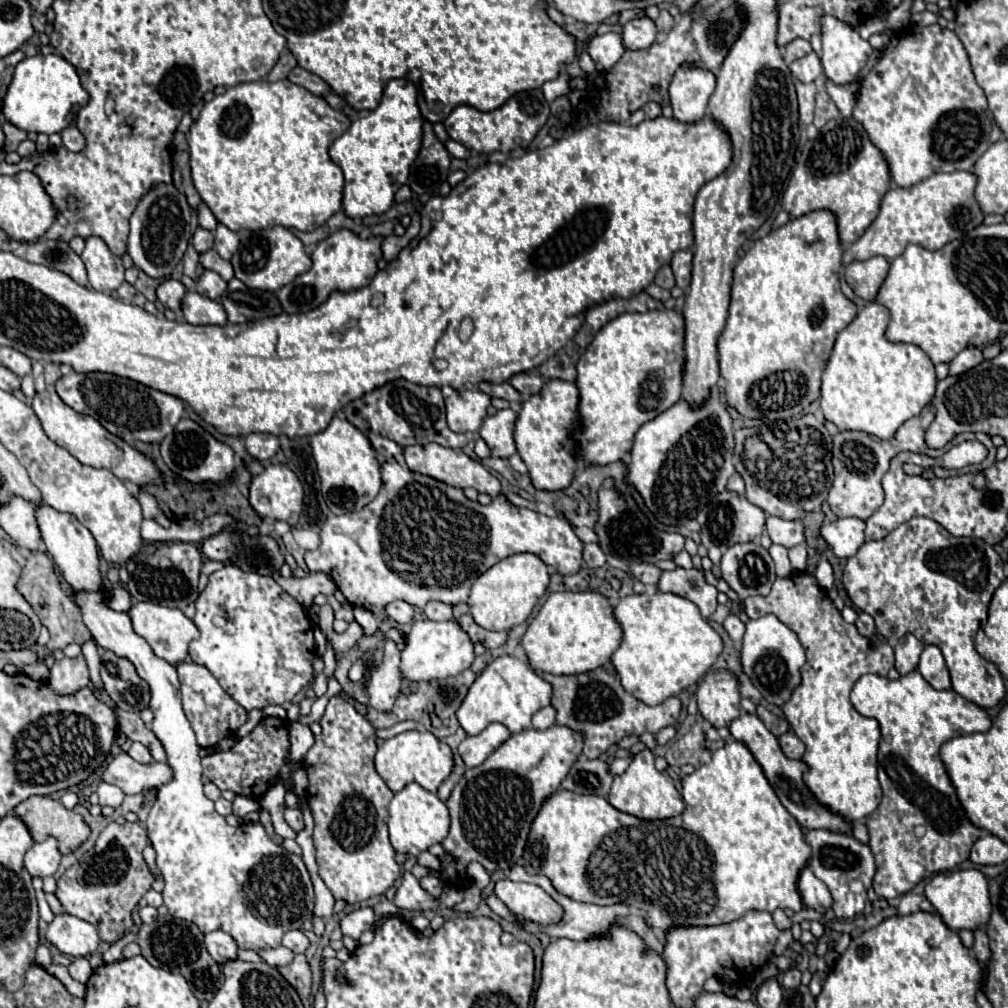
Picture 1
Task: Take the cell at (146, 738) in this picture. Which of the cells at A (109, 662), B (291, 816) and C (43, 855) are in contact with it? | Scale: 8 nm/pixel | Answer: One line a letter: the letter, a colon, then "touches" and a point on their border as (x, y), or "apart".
A: touches (127, 710)
B: apart
C: apart

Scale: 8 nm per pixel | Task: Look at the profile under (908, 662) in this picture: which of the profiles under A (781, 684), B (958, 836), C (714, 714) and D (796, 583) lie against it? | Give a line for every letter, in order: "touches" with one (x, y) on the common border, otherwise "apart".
A: apart
B: touches (909, 671)
C: apart
D: touches (893, 656)

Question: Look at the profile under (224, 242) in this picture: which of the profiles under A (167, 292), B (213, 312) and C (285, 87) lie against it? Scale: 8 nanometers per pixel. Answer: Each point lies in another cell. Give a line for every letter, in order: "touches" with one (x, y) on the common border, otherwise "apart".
A: apart
B: apart
C: touches (227, 227)

